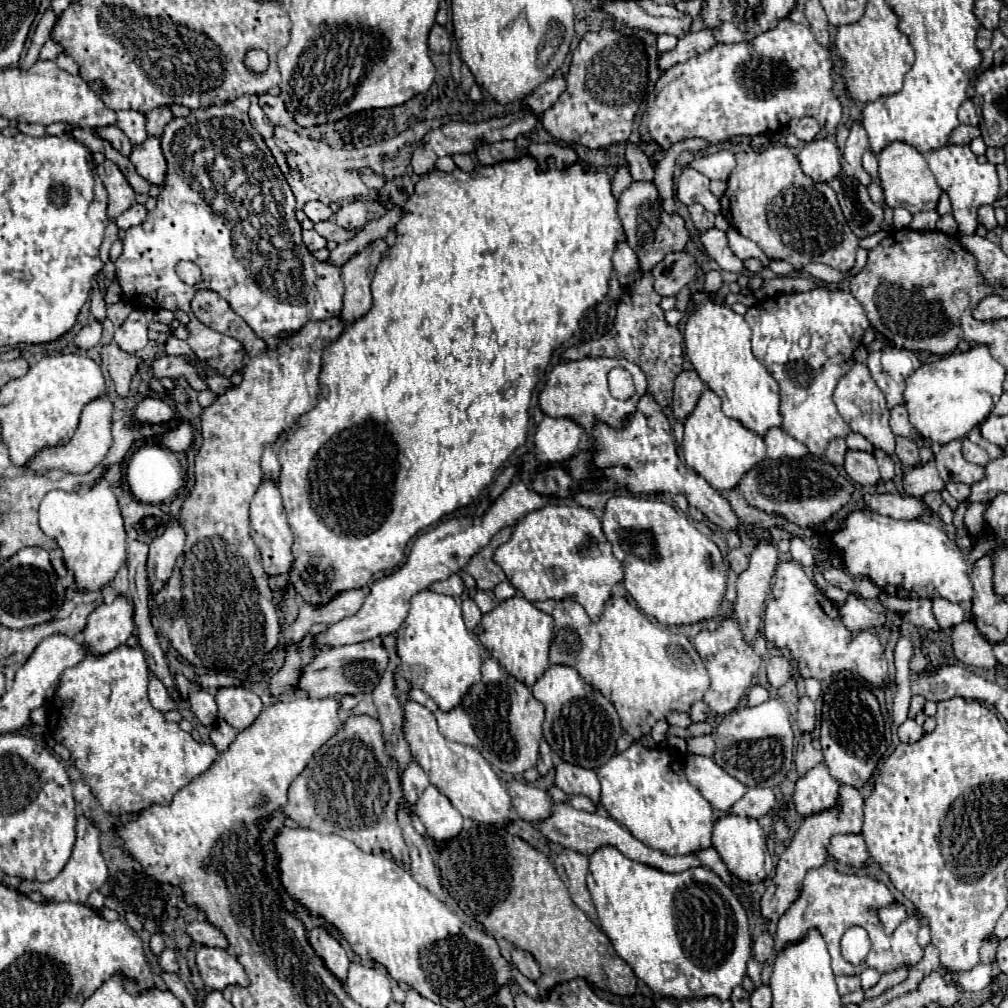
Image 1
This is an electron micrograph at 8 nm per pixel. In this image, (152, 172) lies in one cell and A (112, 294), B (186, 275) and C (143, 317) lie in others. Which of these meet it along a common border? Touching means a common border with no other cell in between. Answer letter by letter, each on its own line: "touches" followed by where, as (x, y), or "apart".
A: apart
B: apart
C: apart

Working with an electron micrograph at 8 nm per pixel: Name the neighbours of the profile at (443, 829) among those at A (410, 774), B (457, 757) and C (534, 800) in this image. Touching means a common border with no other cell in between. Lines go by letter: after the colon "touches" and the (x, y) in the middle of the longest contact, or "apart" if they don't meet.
A: touches (419, 797)
B: touches (447, 798)
C: apart

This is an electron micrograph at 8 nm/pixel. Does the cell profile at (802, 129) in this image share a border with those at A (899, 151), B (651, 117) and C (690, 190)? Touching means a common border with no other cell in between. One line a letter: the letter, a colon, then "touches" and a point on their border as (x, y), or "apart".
A: apart
B: touches (805, 116)
C: apart

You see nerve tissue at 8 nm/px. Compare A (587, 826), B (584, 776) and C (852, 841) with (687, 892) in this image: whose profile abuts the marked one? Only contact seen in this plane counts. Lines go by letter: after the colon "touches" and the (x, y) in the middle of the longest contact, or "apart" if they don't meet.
A: touches (642, 862)
B: apart
C: apart

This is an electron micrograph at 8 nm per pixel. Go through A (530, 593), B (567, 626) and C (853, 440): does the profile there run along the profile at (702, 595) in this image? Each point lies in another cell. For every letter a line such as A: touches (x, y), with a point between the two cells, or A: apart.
A: touches (611, 548)
B: touches (648, 615)
C: apart

